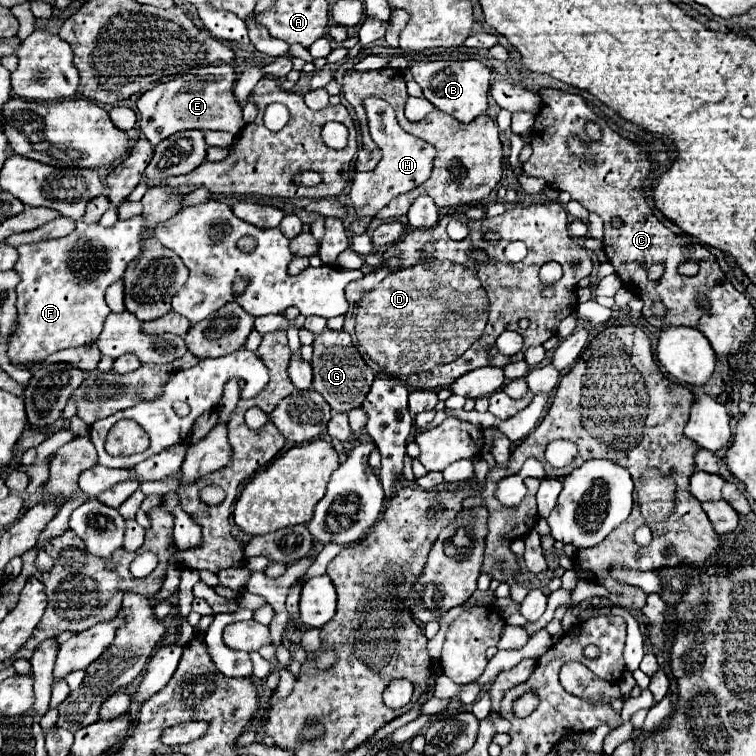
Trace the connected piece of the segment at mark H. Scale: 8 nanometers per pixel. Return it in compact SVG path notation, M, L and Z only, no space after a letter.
M374 96L364 98L364 108L366 108L370 136L378 144L382 158L380 158L380 162L374 170L354 174L350 198L352 198L352 204L354 204L356 216L374 218L376 212L382 210L394 196L410 192L430 178L436 150L434 150L432 144L424 142L422 138L416 138L416 136L404 132L402 126L398 124L396 116L394 116L394 108L386 100L374 98Z

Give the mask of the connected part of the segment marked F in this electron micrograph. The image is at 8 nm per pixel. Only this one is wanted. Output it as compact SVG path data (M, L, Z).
M142 216L118 220L110 228L80 220L74 234L16 248L18 262L14 272L20 276L20 284L16 286L18 332L10 338L8 346L12 364L42 362L46 354L96 342L110 314L104 292L112 282L122 278L126 266L140 254L142 226Z

